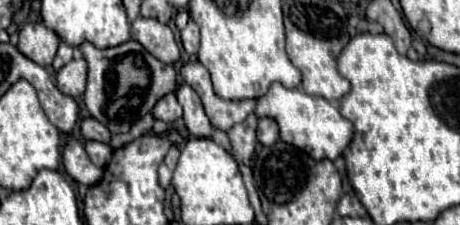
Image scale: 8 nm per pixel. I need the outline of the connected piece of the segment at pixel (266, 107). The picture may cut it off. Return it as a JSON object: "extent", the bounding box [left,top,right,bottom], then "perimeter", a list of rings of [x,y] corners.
{"extent":[256,83,354,161],"perimeter":[[[278,83],[270,85],[268,93],[258,99],[256,115],[274,117],[274,121],[278,121],[280,139],[306,151],[316,161],[326,159],[326,157],[334,161],[336,157],[340,157],[354,135],[354,125],[346,117],[340,115],[338,107],[334,103],[326,101],[324,97],[306,95],[300,89],[286,89]]]}

